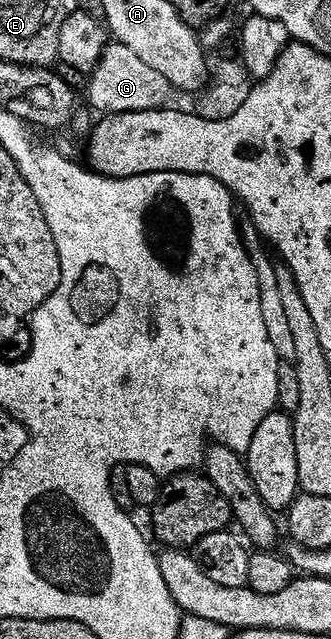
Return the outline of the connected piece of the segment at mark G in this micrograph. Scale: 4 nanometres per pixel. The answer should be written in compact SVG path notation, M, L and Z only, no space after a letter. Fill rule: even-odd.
M118 44L108 45L103 58L91 71L85 89L86 101L91 109L103 116L157 110L168 105L170 94L173 94L173 88L161 72L149 68L149 64L139 59L130 48Z

